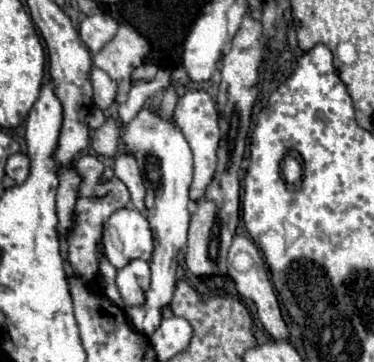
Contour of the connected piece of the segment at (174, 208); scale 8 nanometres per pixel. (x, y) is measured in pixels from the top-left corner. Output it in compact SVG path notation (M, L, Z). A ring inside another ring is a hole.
M152 108L142 110L124 130L122 140L126 144L126 150L136 156L138 166L142 170L144 186L146 186L146 210L148 210L148 222L154 236L154 252L150 258L150 270L152 270L152 284L146 294L146 302L142 308L126 308L126 316L130 324L150 336L162 320L162 308L170 304L174 288L176 288L176 270L178 262L176 256L182 246L186 246L186 234L188 234L188 186L192 182L192 150L188 142L184 140L182 132L174 126L172 120L164 122L158 116L154 116Z

